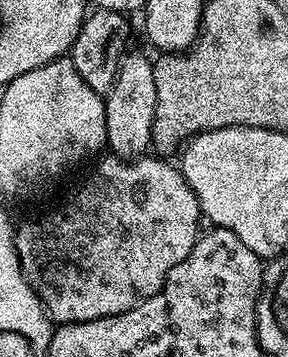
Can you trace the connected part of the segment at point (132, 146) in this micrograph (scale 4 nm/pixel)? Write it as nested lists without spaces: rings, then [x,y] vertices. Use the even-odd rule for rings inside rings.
[[[128,51],[119,64],[119,73],[114,86],[106,93],[105,126],[107,127],[106,147],[120,158],[139,158],[146,148],[152,147],[151,131],[153,114],[157,106],[157,86],[153,82],[152,61],[146,60],[139,52]]]

